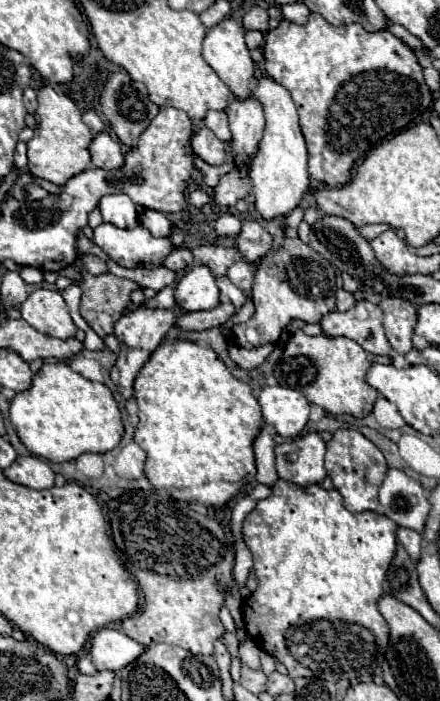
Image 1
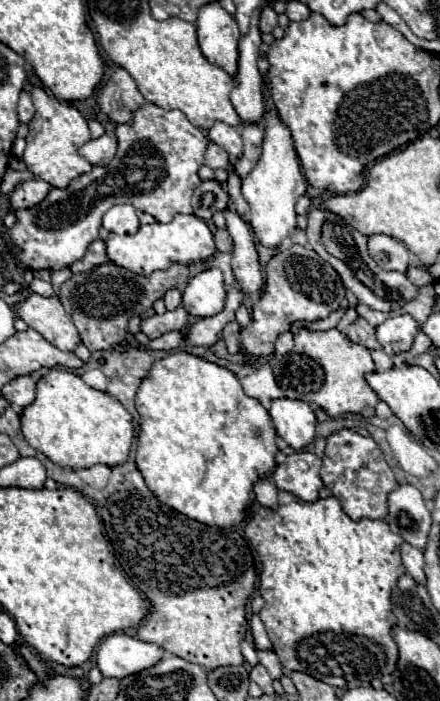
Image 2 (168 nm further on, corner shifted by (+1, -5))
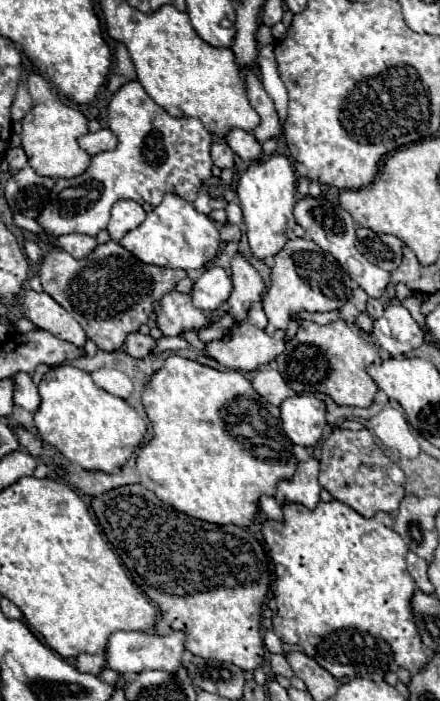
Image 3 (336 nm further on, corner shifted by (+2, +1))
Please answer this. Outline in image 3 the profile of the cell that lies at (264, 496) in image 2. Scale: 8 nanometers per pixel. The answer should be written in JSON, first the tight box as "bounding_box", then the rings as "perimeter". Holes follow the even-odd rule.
{"bounding_box":[259,496,283,520],"perimeter":[[[261,496],[259,504],[261,504],[261,510],[263,510],[269,518],[273,518],[273,520],[281,520],[281,518],[283,518],[281,506],[275,502],[273,496]]]}

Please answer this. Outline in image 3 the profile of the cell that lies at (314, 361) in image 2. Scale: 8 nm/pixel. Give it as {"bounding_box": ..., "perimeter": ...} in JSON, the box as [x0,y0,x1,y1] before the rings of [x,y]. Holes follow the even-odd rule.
{"bounding_box":[277,320,381,406],"perimeter":[[[303,320],[297,336],[287,344],[285,352],[277,356],[277,370],[285,382],[297,394],[327,394],[339,406],[361,406],[373,404],[377,384],[367,374],[369,364],[381,364],[377,346],[371,336],[359,330],[355,324],[337,320],[325,326]]]}

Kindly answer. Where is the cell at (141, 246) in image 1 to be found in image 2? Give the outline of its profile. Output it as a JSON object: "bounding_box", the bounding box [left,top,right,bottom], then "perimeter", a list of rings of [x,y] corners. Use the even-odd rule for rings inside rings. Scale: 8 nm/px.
{"bounding_box":[106,214,216,274],"perimeter":[[[178,214],[168,224],[154,222],[154,224],[140,226],[140,230],[134,236],[110,234],[110,238],[106,240],[106,248],[108,248],[108,258],[116,266],[126,268],[136,274],[152,274],[156,270],[166,270],[172,264],[190,266],[192,262],[208,260],[216,252],[214,236],[212,236],[208,224],[194,214],[190,214],[190,216]]]}

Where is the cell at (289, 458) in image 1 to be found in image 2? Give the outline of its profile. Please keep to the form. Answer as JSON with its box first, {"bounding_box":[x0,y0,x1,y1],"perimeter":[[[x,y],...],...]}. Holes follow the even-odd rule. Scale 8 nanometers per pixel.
{"bounding_box":[274,452,324,502],"perimeter":[[[312,452],[290,454],[284,464],[280,464],[274,474],[274,486],[278,490],[290,492],[304,502],[318,500],[318,492],[324,486],[320,480],[322,460]]]}

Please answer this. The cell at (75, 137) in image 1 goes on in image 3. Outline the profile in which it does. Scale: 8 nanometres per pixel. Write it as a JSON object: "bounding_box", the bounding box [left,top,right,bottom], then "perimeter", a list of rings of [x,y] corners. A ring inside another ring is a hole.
{"bounding_box":[21,74,91,178],"perimeter":[[[31,74],[27,84],[33,100],[37,102],[37,106],[33,106],[21,120],[23,150],[29,158],[31,168],[37,174],[49,176],[49,178],[75,178],[77,174],[83,174],[89,168],[91,156],[77,146],[77,138],[87,134],[87,118],[79,110],[65,106],[59,100],[57,92],[47,88],[47,82],[41,74]]]}

